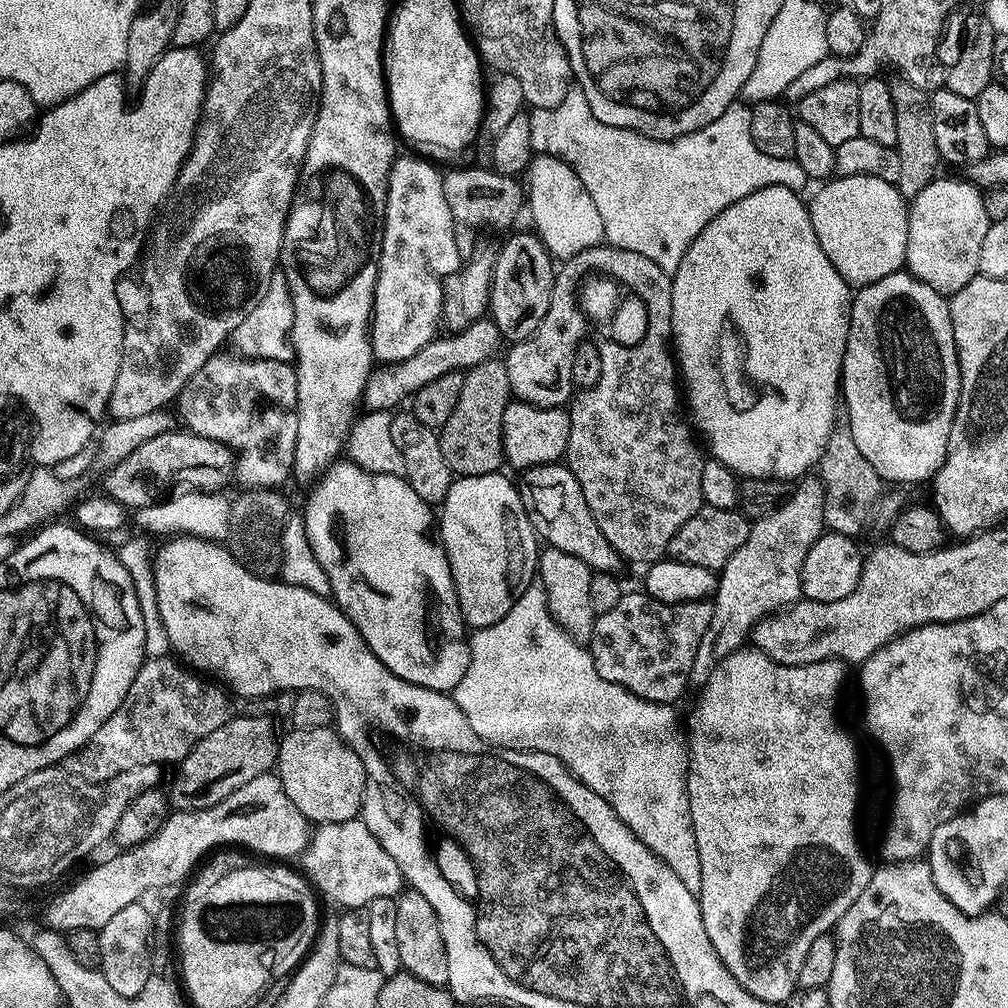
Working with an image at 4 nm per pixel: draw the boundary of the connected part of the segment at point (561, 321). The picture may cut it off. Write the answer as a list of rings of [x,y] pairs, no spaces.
[[[564,260],[568,268],[561,263],[555,269],[552,282],[552,293],[550,294],[550,306],[538,322],[538,330],[530,334],[530,338],[515,341],[506,355],[504,365],[506,374],[510,374],[510,386],[512,395],[517,401],[533,404],[539,408],[558,408],[567,405],[567,400],[574,392],[571,376],[571,353],[565,352],[573,342],[581,341],[581,333],[576,326],[578,318],[578,306],[574,304],[572,295],[576,281],[586,270],[605,269],[608,264],[570,264]]]

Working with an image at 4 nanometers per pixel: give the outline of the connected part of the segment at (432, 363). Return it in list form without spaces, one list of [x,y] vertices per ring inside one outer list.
[[[481,318],[466,326],[461,332],[437,335],[418,354],[410,354],[410,358],[398,360],[393,364],[381,363],[373,367],[364,386],[362,404],[369,412],[396,410],[400,404],[411,398],[426,382],[434,382],[434,378],[442,378],[442,374],[464,372],[478,366],[478,362],[486,362],[497,355],[502,345],[502,337],[498,326],[491,318]]]

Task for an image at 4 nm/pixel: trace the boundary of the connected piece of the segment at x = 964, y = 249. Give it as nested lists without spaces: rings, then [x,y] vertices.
[[[937,178],[929,182],[917,196],[911,197],[908,210],[909,238],[906,242],[904,263],[907,271],[917,276],[926,286],[941,294],[951,294],[962,290],[980,272],[982,238],[990,223],[984,205],[981,189],[967,179],[943,180]]]

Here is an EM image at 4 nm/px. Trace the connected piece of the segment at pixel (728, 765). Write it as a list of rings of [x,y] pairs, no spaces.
[[[745,646],[739,648],[736,652],[730,653],[725,660],[721,660],[717,664],[707,680],[703,681],[700,697],[696,700],[696,709],[692,712],[692,717],[686,720],[686,747],[688,749],[688,801],[690,802],[690,822],[694,830],[694,838],[698,846],[698,858],[700,859],[700,887],[698,889],[698,899],[700,901],[700,913],[702,914],[702,922],[706,926],[706,936],[710,938],[710,946],[714,946],[714,950],[718,954],[718,958],[722,958],[722,962],[726,966],[726,970],[730,970],[730,974],[734,974],[734,978],[738,978],[738,982],[750,994],[754,994],[754,998],[762,998],[762,1002],[770,1002],[773,1006],[780,1006],[788,999],[795,997],[798,992],[796,979],[798,978],[798,970],[802,968],[802,962],[806,958],[806,954],[810,950],[810,946],[814,946],[814,938],[819,936],[827,936],[835,929],[837,922],[842,918],[842,914],[846,914],[846,910],[850,910],[850,906],[854,906],[854,902],[858,898],[858,894],[862,894],[862,890],[866,890],[866,886],[870,882],[874,868],[868,865],[868,860],[864,857],[864,852],[860,849],[860,840],[858,837],[858,829],[852,824],[852,800],[856,800],[856,756],[852,756],[852,744],[848,744],[850,731],[847,727],[840,725],[840,720],[836,717],[836,707],[840,704],[840,691],[844,688],[844,668],[845,661],[842,660],[823,660],[822,662],[814,662],[813,664],[805,664],[803,666],[789,666],[787,664],[779,664],[774,662],[759,648],[755,646]]]

